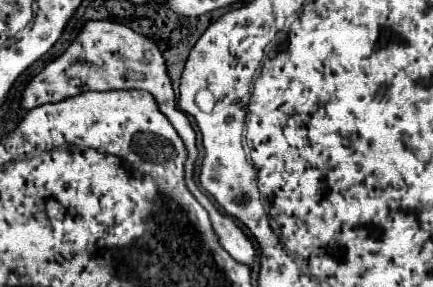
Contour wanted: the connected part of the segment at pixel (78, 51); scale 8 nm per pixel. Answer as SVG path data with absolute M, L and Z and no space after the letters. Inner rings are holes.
M103 20L87 22L83 26L81 34L75 38L75 42L65 50L65 54L59 56L57 60L53 60L49 64L49 68L43 70L43 74L37 74L27 84L27 88L23 92L21 108L31 110L31 108L37 108L37 106L47 104L47 102L59 102L59 100L71 98L75 94L81 94L83 90L105 92L105 90L121 90L121 88L137 88L137 90L147 90L149 94L153 94L159 110L169 118L169 122L173 124L173 128L177 130L177 134L181 136L185 148L187 148L185 184L187 184L189 192L209 212L213 230L219 236L219 244L229 252L229 256L237 262L251 264L253 258L255 258L255 248L253 248L251 240L245 236L245 232L235 224L235 220L231 216L225 218L225 214L221 214L217 210L217 206L207 198L207 194L197 186L197 182L193 178L193 166L195 166L197 154L199 154L197 146L195 146L195 130L191 128L187 116L177 108L175 94L173 94L173 88L171 88L171 80L169 80L167 70L165 70L165 60L163 60L159 48L149 38L133 32L131 28L127 28L123 24L103 22Z

